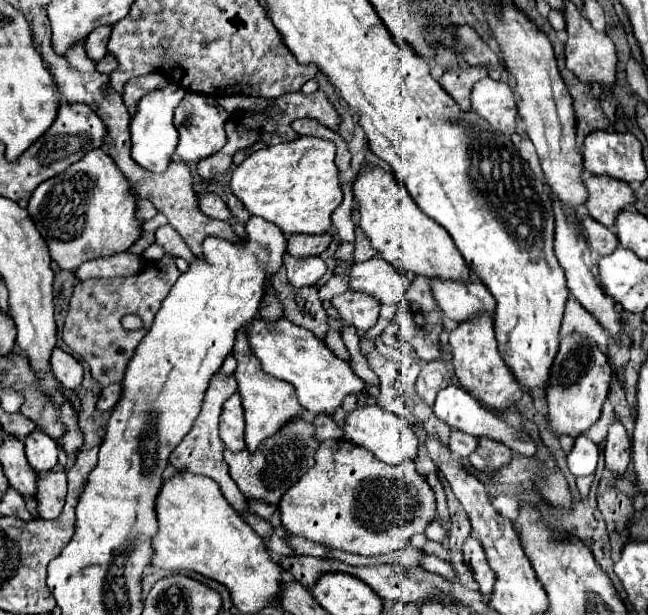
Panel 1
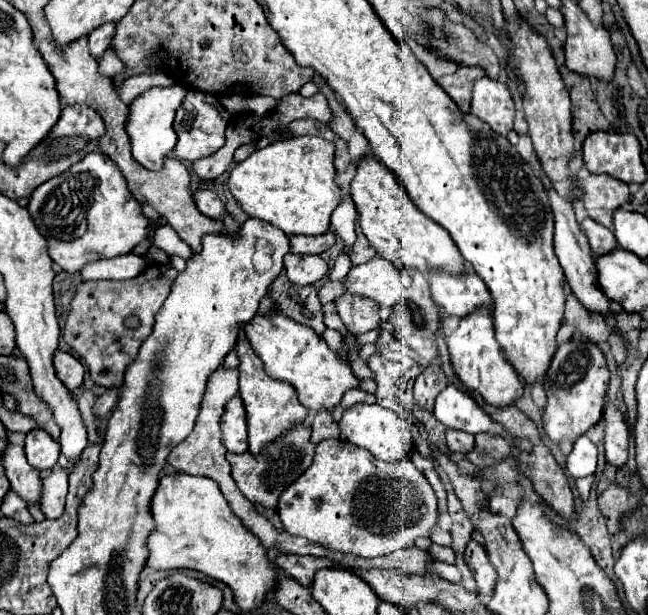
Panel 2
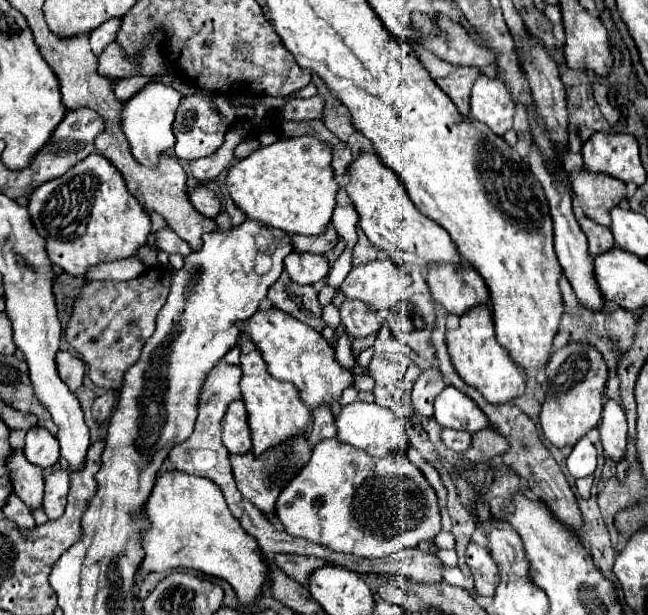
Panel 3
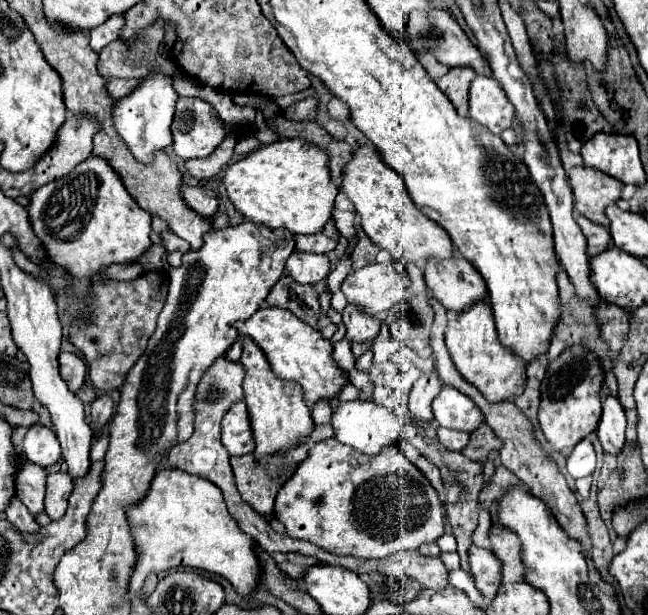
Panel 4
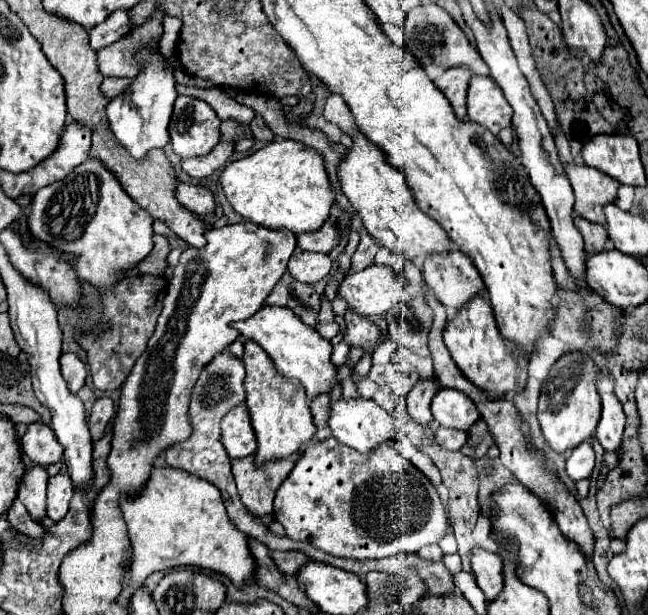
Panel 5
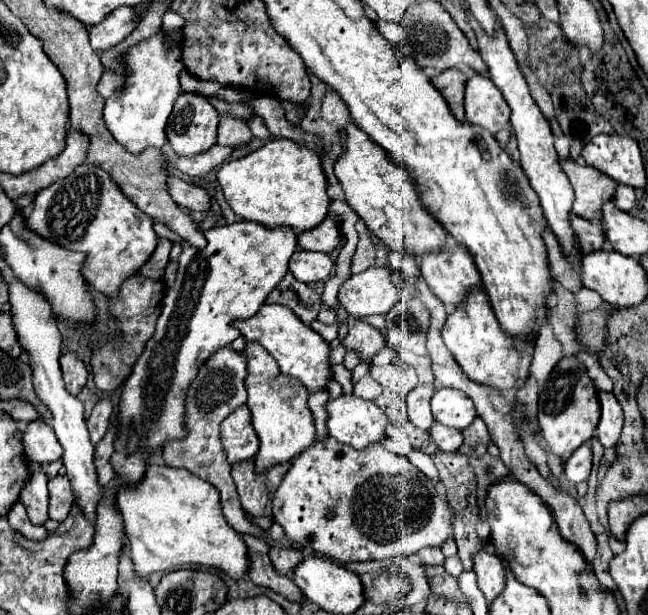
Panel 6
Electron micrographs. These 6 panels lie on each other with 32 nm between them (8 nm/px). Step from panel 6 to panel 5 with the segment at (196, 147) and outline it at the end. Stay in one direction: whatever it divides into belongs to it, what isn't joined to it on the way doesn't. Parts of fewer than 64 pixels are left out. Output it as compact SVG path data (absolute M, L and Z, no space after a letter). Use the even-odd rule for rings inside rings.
M178 96L168 126L170 142L180 158L204 156L220 142L220 118L208 102L194 96Z

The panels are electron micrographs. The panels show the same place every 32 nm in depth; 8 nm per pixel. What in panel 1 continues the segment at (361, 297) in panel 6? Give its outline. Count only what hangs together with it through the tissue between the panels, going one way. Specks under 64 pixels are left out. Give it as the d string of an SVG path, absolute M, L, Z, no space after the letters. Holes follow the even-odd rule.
M372 258L350 268L348 290L364 292L380 304L400 304L410 280L384 258Z

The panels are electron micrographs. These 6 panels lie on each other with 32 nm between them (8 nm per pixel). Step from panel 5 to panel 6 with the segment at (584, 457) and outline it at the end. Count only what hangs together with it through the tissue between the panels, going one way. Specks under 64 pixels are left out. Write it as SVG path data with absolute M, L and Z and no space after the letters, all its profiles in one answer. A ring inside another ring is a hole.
M582 444L566 462L564 462L564 476L572 484L580 484L588 478L592 468L592 452L586 444Z

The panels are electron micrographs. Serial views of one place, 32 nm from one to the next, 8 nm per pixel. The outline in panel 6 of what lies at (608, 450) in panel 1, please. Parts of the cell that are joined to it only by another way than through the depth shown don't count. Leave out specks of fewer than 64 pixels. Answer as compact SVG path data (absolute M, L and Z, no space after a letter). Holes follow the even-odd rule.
M598 390L598 400L600 400L600 424L596 430L598 440L602 442L604 448L614 448L616 440L620 436L622 424L624 424L624 416L622 416L622 408L618 404L618 400L614 398L612 392L602 392Z

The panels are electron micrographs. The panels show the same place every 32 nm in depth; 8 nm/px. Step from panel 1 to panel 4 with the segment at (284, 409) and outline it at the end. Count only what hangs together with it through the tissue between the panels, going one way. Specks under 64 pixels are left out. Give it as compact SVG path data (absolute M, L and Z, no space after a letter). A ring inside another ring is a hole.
M242 338L242 348L244 352L240 362L246 370L242 388L244 388L244 402L250 414L250 426L256 440L256 450L254 450L256 460L272 454L284 454L304 444L308 436L314 432L314 422L310 408L304 400L304 392L300 390L300 384L296 384L294 380L282 380L274 376L268 358L264 356L264 352L260 352L260 348L252 340Z

